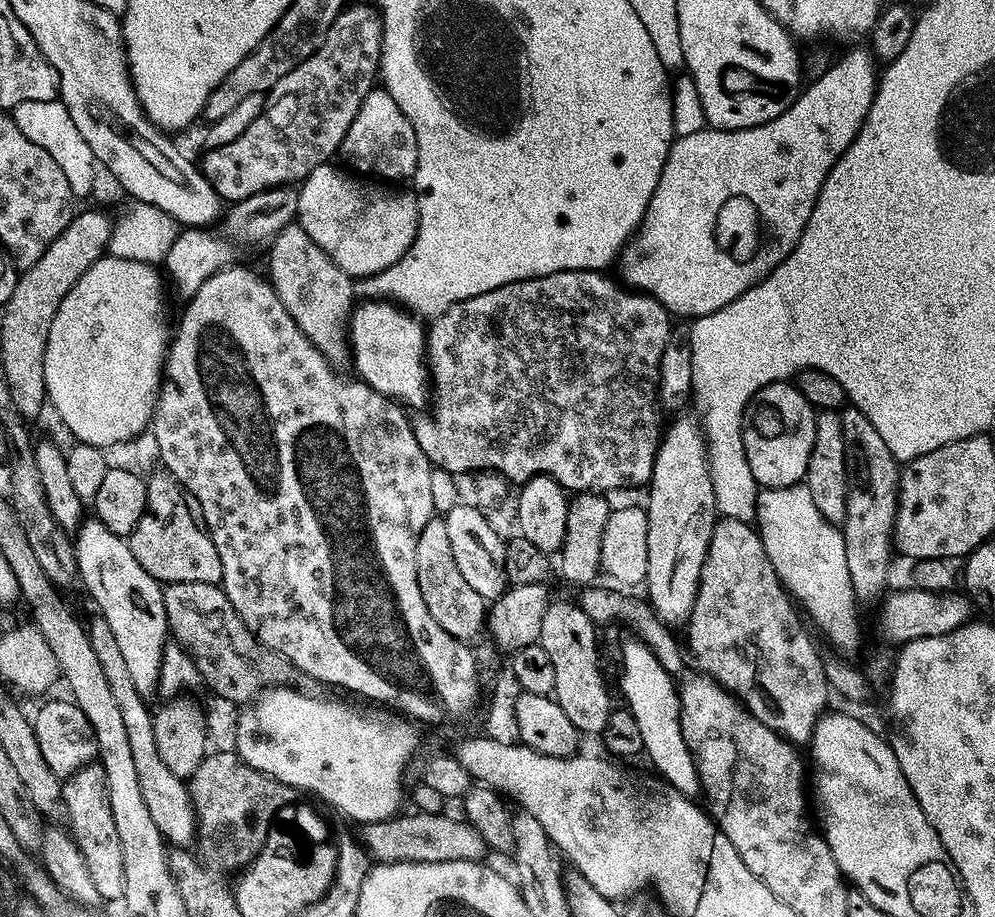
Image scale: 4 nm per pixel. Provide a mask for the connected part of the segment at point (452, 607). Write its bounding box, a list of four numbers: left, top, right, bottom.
[418,518,486,642]

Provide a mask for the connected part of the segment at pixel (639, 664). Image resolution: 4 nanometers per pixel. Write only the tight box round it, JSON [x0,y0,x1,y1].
[620,638,701,798]

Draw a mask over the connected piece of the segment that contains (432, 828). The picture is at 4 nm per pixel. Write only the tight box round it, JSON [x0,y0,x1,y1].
[362,810,489,864]

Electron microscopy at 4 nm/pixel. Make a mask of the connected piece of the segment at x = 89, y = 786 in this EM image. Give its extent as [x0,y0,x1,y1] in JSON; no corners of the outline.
[62,762,126,901]

